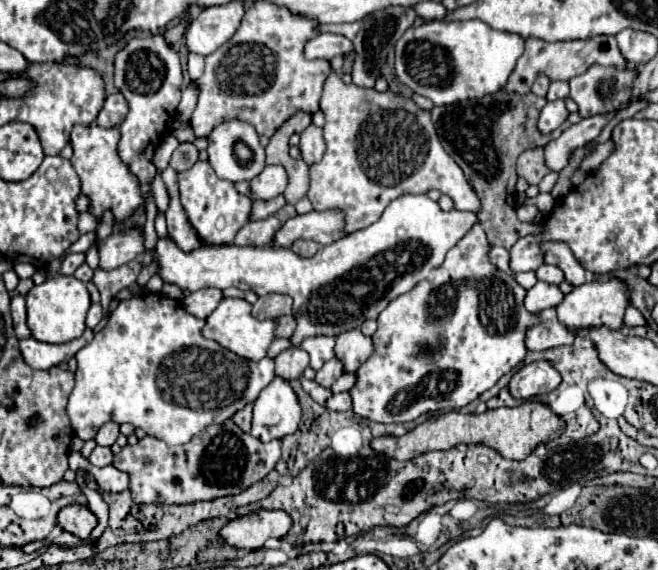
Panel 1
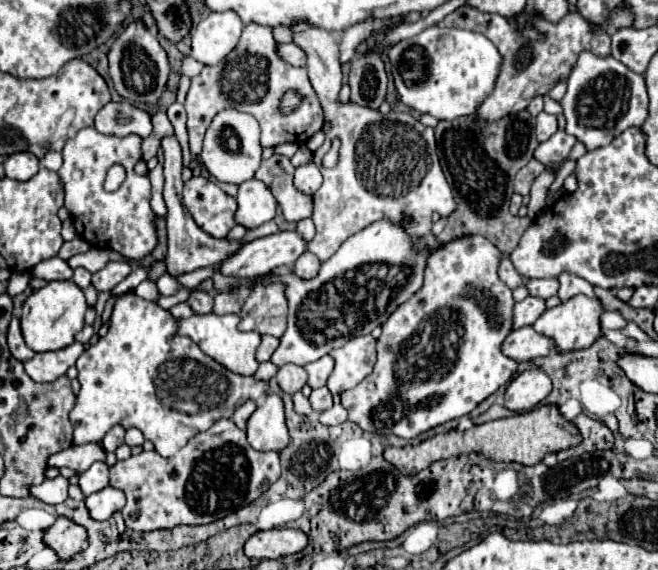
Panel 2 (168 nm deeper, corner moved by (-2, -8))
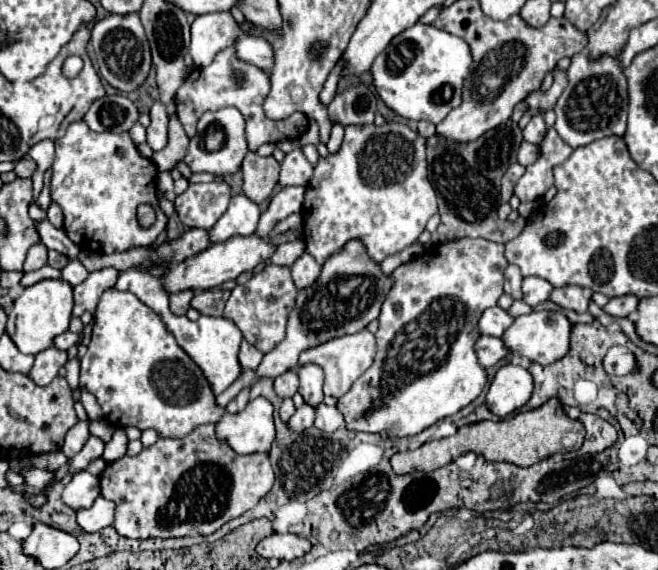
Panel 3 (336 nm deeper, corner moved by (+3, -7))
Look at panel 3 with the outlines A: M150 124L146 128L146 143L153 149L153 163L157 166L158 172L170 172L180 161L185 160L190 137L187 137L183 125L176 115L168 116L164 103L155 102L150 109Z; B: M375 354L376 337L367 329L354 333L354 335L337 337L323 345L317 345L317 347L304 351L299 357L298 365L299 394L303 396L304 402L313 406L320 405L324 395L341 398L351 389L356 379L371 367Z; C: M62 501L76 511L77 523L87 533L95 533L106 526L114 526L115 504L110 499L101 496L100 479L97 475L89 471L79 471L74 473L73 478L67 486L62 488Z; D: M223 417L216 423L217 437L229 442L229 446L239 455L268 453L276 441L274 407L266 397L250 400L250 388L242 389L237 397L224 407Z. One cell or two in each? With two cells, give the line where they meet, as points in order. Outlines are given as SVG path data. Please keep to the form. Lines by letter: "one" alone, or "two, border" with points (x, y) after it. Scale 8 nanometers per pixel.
A: two, border (170, 116), (168, 118), (168, 139), (166, 145), (154, 152)
B: two, border (298, 368), (308, 362), (318, 364), (323, 371), (325, 394)
C: two, border (100, 496), (88, 507), (79, 508), (76, 511)
D: two, border (250, 400), (235, 414), (226, 412)

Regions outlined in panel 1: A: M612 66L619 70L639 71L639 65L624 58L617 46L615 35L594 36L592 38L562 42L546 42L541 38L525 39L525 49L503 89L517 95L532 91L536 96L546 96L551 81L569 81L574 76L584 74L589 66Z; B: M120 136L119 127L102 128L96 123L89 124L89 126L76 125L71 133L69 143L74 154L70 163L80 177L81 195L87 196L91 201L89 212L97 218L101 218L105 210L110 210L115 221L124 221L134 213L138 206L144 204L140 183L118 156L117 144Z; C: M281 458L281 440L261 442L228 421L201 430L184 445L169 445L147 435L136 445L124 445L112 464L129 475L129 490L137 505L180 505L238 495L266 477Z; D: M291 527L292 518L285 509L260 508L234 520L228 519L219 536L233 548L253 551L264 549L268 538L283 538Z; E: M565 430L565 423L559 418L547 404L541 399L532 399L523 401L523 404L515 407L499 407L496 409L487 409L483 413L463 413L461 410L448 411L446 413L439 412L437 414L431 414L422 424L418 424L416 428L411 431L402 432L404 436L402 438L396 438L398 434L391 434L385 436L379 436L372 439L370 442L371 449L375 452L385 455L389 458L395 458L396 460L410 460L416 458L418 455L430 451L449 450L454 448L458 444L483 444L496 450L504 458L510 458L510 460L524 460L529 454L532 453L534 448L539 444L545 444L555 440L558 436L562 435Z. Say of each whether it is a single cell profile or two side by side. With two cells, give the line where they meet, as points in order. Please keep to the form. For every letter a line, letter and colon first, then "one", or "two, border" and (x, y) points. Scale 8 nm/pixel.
A: two, border (550, 81), (543, 73), (540, 73), (532, 82), (531, 90)
B: one
C: one
D: one
E: one

